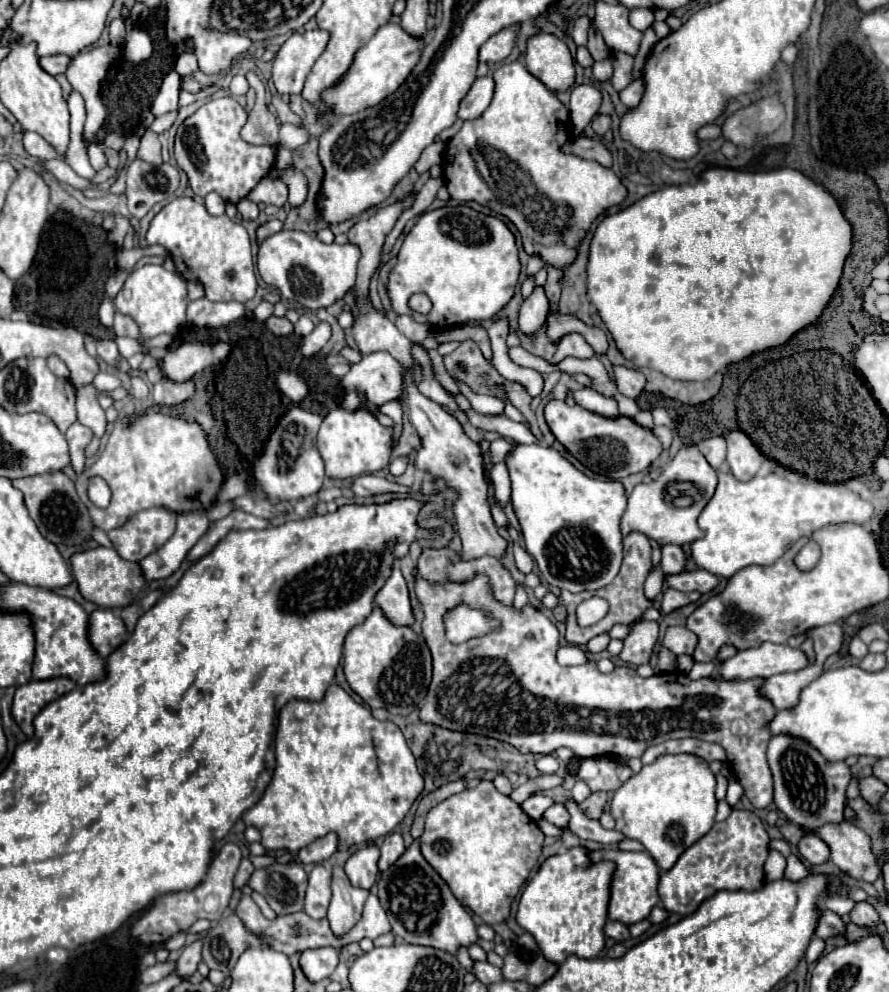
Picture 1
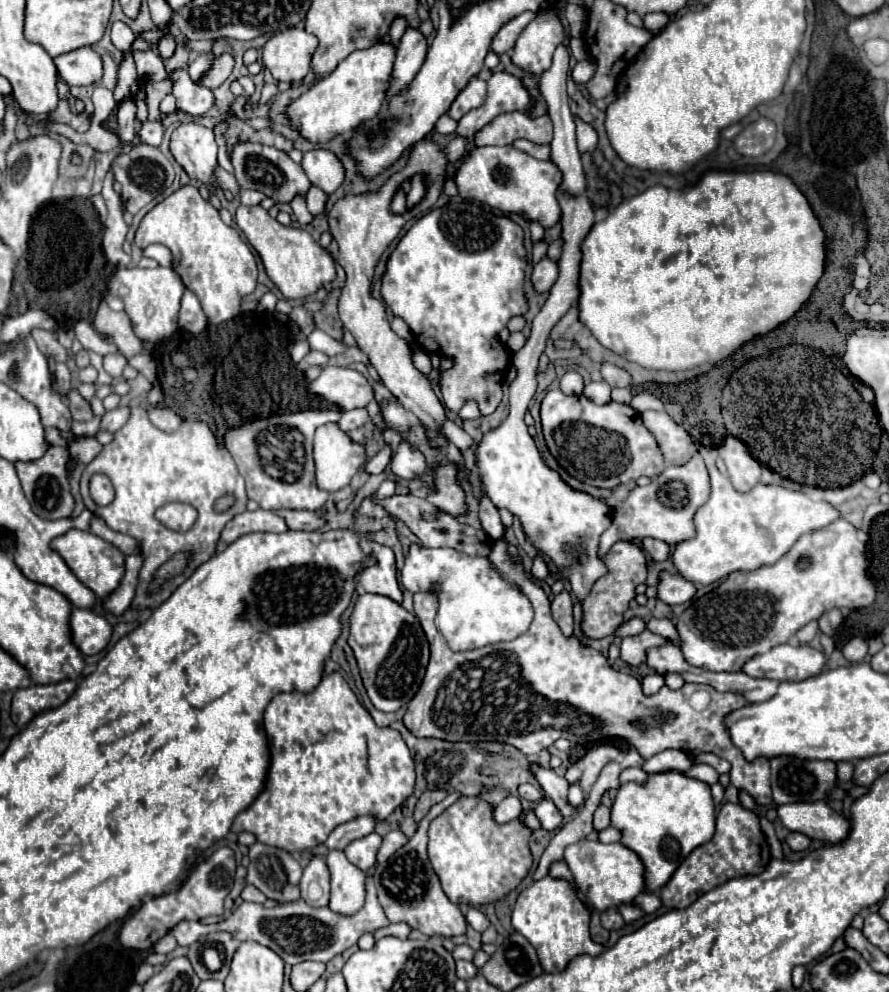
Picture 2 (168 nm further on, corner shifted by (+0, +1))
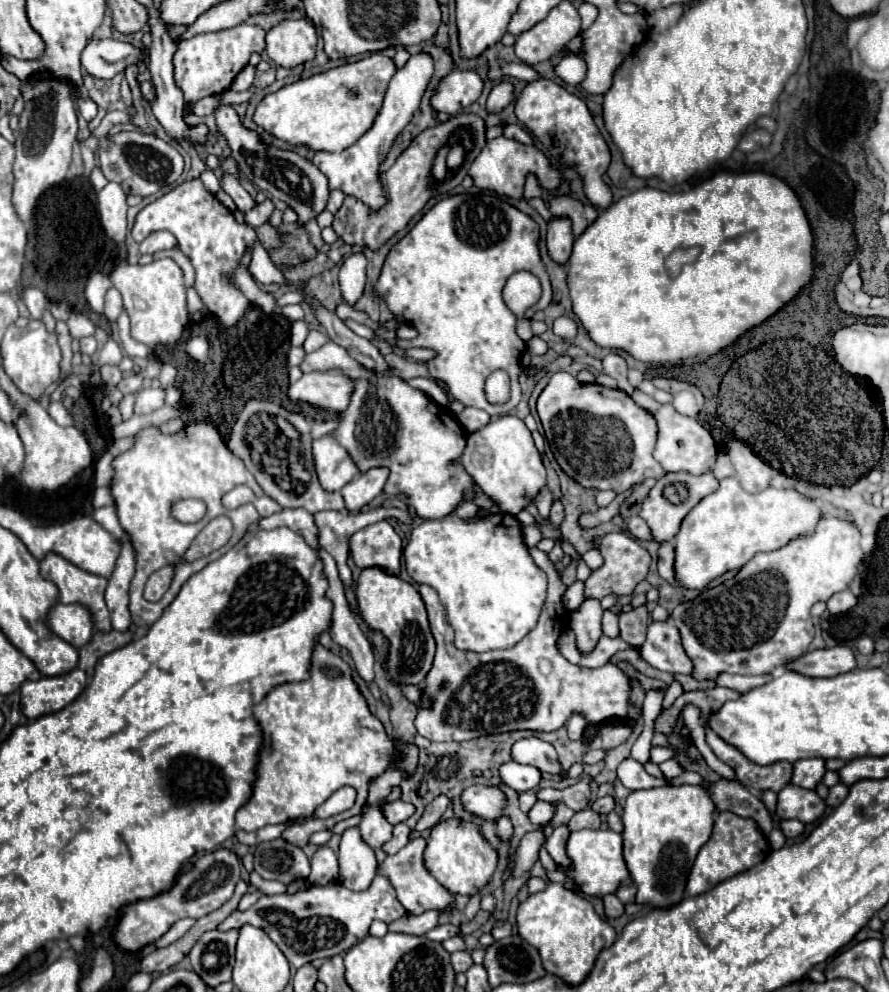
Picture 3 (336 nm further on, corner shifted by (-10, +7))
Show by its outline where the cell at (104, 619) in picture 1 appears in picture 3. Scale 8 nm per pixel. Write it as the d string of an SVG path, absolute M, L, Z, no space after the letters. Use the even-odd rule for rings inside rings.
M61 602L55 604L47 616L47 624L59 638L67 640L75 648L83 648L85 644L89 644L95 634L95 622L91 620L91 612L87 612L87 608L83 608L83 604L61 604Z

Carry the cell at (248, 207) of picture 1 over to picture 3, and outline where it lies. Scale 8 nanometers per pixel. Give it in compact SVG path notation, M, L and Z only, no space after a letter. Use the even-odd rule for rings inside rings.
M223 176L221 178L221 188L233 198L233 202L237 204L237 208L241 210L241 212L249 212L249 210L253 210L255 206L257 206L257 202L251 198L251 194L239 184L239 180L235 180L233 176Z

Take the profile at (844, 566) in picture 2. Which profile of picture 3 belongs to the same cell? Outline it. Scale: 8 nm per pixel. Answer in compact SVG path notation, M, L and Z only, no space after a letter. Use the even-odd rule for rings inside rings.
M837 516L823 518L813 536L791 540L787 546L773 552L755 554L735 578L717 588L703 590L695 600L679 604L673 610L673 620L681 632L683 648L695 666L693 678L713 680L721 672L771 674L773 668L781 668L785 662L805 654L815 634L809 612L815 602L827 602L835 592L843 592L851 586L865 556L859 540L861 534L853 522Z

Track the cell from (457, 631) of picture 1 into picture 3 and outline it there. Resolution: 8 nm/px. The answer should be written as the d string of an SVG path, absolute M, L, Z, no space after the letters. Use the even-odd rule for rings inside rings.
M497 512L475 522L465 522L457 516L425 520L421 526L413 528L403 556L407 574L417 584L429 584L437 590L443 606L447 608L447 620L455 630L457 648L471 652L509 648L535 628L545 602L547 576L531 560L521 538L521 526L515 516Z

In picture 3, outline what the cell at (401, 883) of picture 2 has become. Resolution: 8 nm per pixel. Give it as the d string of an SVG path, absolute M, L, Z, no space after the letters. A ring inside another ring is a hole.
M415 838L415 840L409 840L407 846L403 846L397 854L393 856L387 856L379 870L389 876L395 892L397 892L397 898L399 902L403 904L403 908L409 912L409 914L423 914L427 910L439 910L439 912L447 912L451 910L451 904L455 902L455 896L443 888L435 876L429 872L429 868L425 866L425 858L423 858L423 852L425 852L425 846L427 846L427 840L425 838Z

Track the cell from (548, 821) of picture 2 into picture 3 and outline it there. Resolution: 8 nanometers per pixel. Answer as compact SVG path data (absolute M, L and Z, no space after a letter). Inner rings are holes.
M539 800L539 802L529 810L529 820L531 820L533 824L537 824L537 826L547 826L547 824L553 820L555 812L557 812L557 808L555 808L551 802Z

